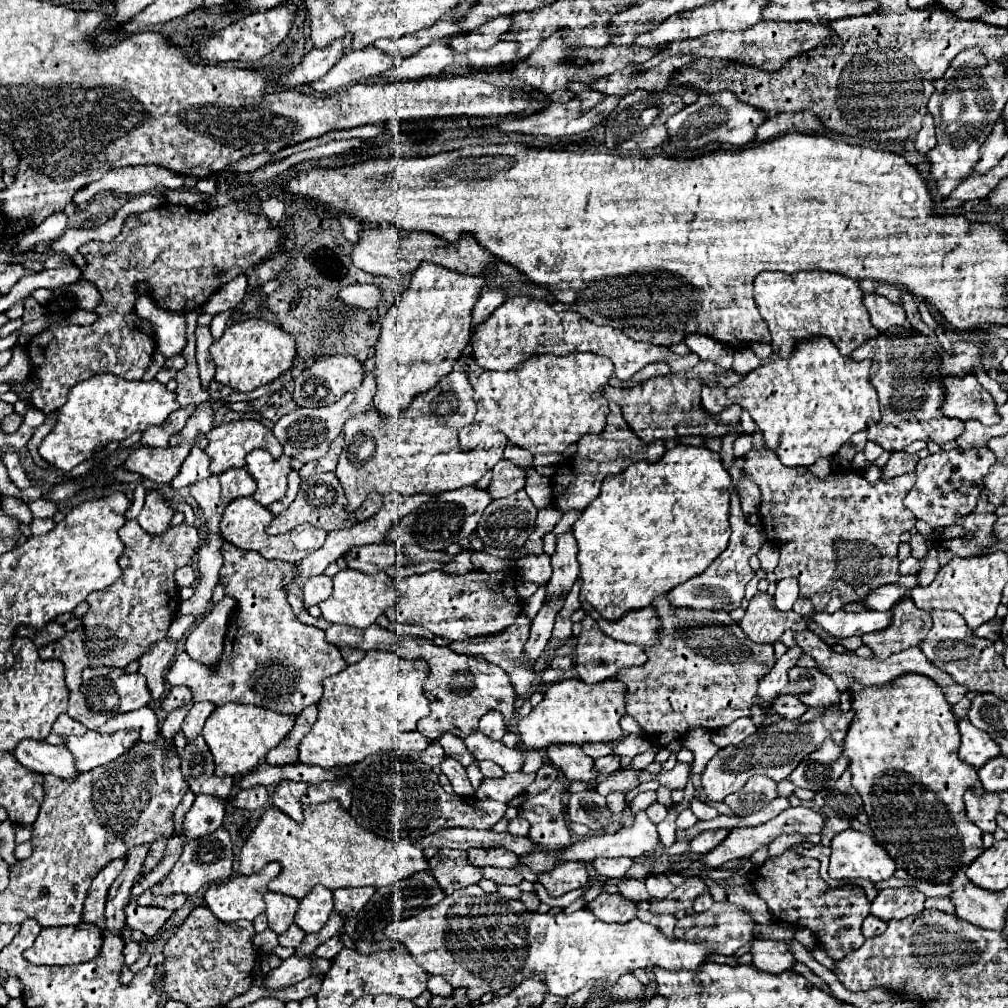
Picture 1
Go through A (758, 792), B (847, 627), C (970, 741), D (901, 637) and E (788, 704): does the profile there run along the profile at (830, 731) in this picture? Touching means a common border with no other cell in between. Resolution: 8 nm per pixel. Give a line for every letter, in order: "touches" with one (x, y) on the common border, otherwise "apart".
A: touches (747, 781)
B: apart
C: apart
D: apart
E: touches (787, 718)

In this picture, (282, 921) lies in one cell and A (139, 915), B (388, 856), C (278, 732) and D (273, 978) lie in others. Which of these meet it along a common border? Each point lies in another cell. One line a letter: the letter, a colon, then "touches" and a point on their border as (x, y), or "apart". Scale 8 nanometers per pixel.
A: apart
B: touches (283, 894)
C: apart
D: apart

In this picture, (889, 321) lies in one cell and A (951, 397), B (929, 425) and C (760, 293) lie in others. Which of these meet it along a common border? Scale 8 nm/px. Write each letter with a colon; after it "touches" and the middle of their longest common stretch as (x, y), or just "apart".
A: apart
B: touches (894, 327)
C: touches (869, 314)

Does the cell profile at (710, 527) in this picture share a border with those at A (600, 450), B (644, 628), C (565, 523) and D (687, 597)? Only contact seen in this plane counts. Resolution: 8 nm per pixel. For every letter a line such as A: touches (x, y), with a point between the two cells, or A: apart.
A: touches (621, 472)
B: touches (615, 619)
C: touches (576, 520)
D: touches (719, 553)

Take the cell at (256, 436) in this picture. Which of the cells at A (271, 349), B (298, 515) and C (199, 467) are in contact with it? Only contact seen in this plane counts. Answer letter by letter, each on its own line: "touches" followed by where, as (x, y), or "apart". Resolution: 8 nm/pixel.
A: apart
B: apart
C: touches (209, 458)

